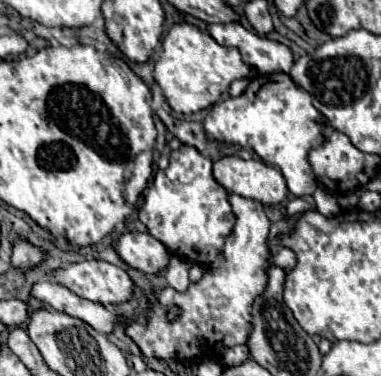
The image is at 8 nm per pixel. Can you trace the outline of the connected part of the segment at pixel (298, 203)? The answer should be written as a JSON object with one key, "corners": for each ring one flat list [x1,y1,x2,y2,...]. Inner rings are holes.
{"corners":[[294,198,290,200,286,206,286,211,289,217,308,210,310,210,310,205,302,198]]}

